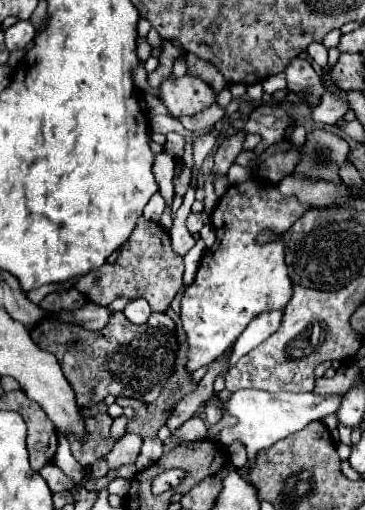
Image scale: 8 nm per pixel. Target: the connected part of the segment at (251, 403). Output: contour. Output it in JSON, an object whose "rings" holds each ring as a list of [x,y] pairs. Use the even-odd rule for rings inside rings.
{"rings":[[[243,389],[231,395],[229,403],[227,403],[227,411],[229,415],[237,417],[237,424],[227,429],[221,430],[221,443],[223,445],[231,445],[232,437],[241,443],[245,443],[247,449],[247,467],[251,469],[255,463],[255,455],[263,448],[268,448],[303,429],[305,425],[309,425],[311,421],[323,419],[331,413],[337,413],[339,405],[341,405],[341,395],[315,395],[315,393],[267,393],[267,391],[259,391],[259,389]],[[295,403],[299,403],[299,409],[295,409]]]}

